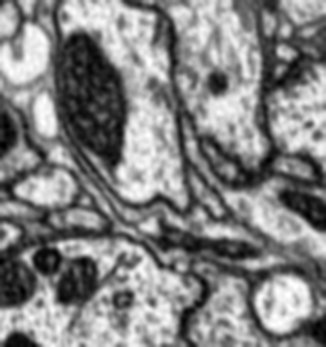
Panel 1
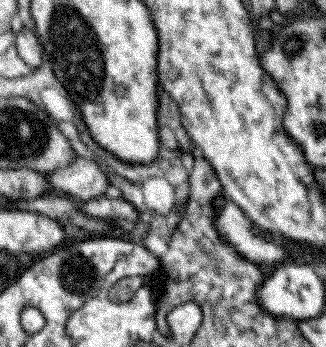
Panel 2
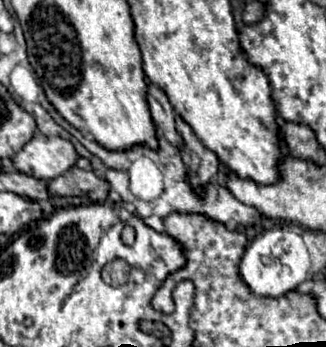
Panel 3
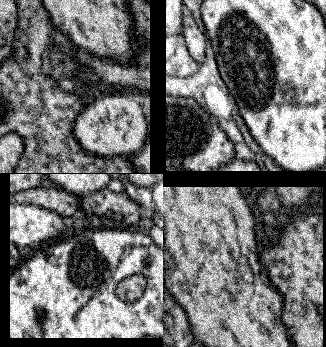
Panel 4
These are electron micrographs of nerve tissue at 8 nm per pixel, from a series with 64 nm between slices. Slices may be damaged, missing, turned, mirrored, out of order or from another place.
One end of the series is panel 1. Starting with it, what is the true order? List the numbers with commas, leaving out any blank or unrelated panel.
1, 3, 4, 2

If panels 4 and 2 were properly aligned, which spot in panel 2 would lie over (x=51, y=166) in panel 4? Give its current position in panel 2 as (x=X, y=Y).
(x=230, y=334)

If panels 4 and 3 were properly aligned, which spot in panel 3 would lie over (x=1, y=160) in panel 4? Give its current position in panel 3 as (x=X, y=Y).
(x=176, y=306)

